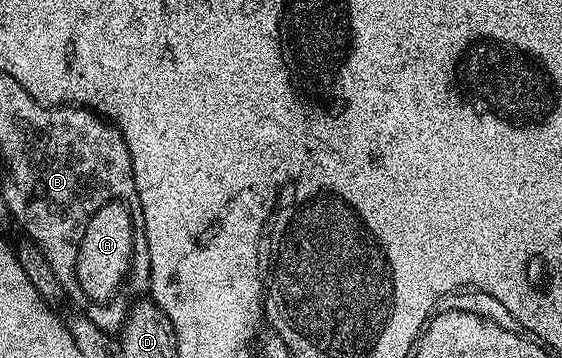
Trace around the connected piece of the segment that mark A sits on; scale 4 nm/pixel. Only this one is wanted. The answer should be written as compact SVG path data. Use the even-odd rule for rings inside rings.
M115 201L104 204L100 210L93 215L84 229L84 237L78 246L76 257L76 277L78 278L79 292L87 295L94 303L106 303L122 287L126 274L130 271L130 262L134 259L134 231L136 235L136 219L130 216L130 211L125 202Z

